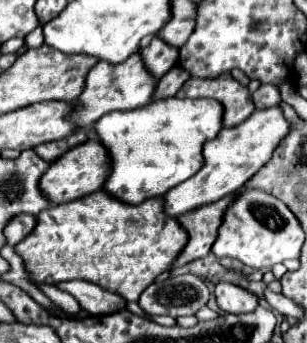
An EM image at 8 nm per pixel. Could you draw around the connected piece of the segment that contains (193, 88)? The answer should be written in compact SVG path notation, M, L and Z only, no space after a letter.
M223 73L215 79L189 79L181 91L177 93L179 97L213 97L217 99L223 107L223 125L225 127L235 127L243 123L253 111L253 101L251 93L247 87L239 85L231 73Z

